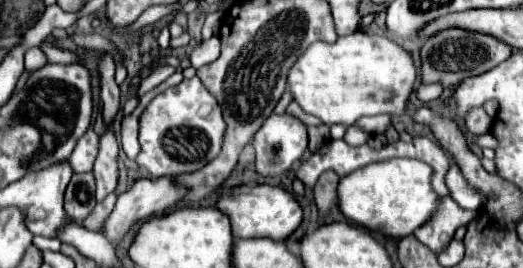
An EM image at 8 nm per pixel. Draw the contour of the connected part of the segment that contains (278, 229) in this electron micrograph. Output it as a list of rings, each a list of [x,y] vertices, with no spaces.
[[[240,185],[224,191],[216,205],[222,213],[226,213],[232,221],[234,235],[240,237],[270,237],[276,241],[284,241],[302,225],[302,207],[294,195],[284,191],[282,187],[270,185]]]

